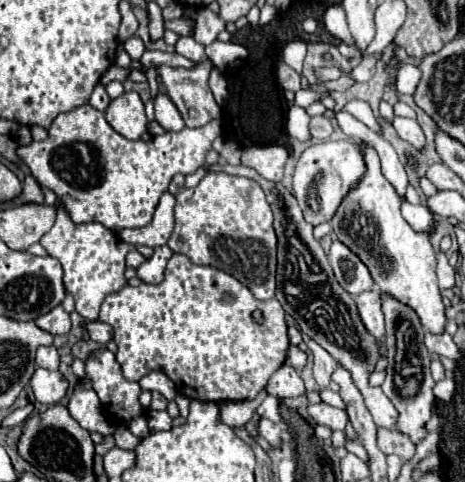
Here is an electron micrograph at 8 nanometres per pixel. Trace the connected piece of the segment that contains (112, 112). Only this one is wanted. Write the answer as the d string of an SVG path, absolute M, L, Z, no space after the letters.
M128 91L112 99L104 115L110 127L126 139L140 139L146 131L148 119L144 113L144 103L136 91Z

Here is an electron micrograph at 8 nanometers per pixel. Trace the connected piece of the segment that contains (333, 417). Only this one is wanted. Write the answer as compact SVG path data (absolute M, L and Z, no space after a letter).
M316 403L316 405L308 405L308 415L320 423L320 425L326 425L330 427L332 431L344 431L346 423L348 423L348 415L344 409L336 409L336 407L330 407L326 403Z

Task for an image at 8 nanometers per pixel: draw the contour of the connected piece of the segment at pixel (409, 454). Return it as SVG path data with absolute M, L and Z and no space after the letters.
M378 429L378 447L384 455L394 453L402 461L410 461L416 451L416 445L404 433L392 429Z

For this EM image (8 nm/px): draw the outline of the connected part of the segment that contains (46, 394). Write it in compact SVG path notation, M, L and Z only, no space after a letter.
M38 367L36 373L30 379L34 397L38 403L46 405L56 405L68 391L68 381L60 371L48 371Z

